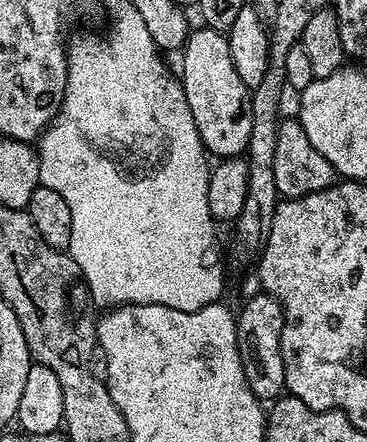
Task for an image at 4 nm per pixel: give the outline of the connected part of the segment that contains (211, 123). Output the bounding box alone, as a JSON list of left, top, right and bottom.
[181,28,253,159]

